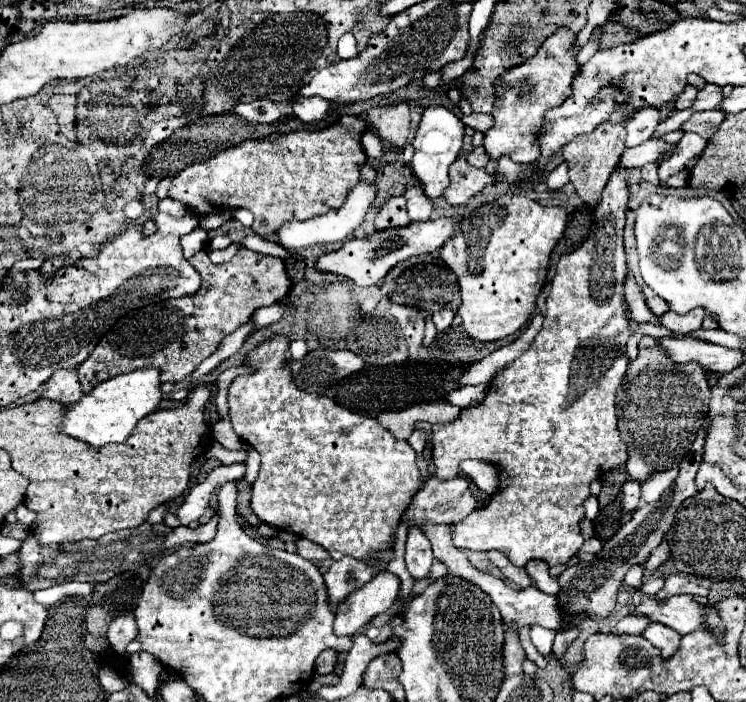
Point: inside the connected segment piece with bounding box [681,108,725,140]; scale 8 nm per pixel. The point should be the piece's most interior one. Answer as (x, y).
(705, 123)

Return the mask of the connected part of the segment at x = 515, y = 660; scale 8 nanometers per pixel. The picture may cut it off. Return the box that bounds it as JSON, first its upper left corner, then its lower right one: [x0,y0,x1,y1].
[503,628,525,678]

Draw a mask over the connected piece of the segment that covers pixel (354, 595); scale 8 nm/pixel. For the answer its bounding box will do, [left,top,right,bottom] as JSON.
[335,572,399,636]

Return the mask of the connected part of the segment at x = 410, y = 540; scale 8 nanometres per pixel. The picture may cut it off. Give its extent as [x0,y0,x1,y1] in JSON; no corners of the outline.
[405,528,433,580]

